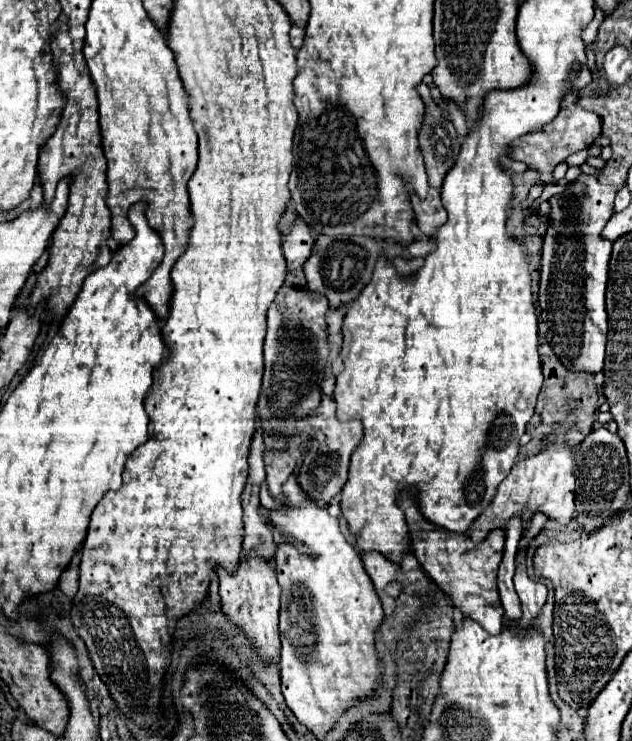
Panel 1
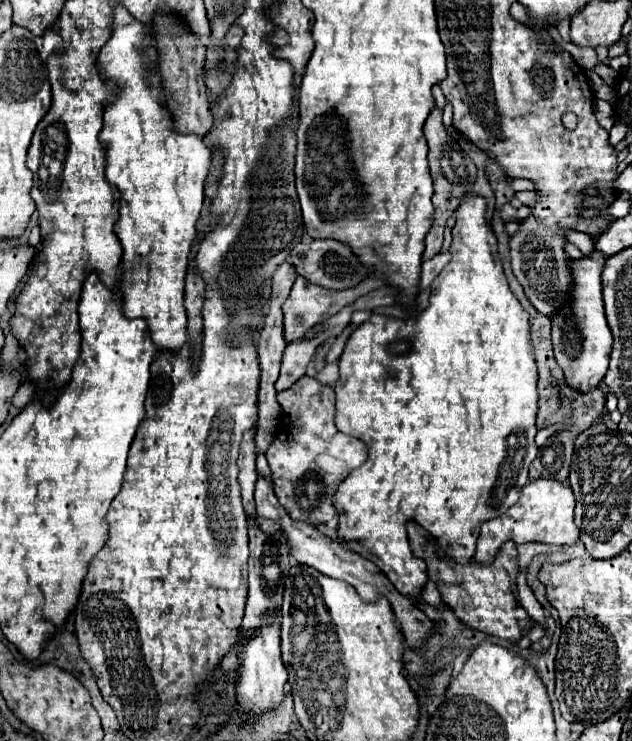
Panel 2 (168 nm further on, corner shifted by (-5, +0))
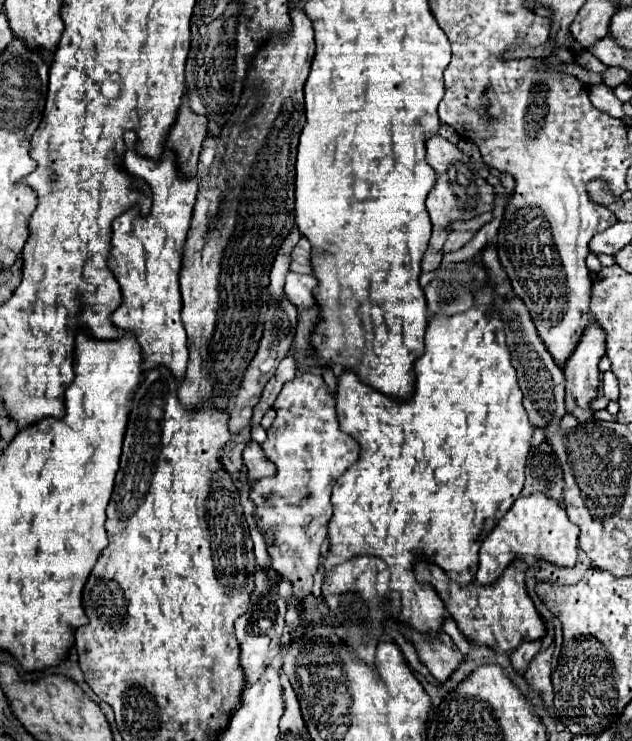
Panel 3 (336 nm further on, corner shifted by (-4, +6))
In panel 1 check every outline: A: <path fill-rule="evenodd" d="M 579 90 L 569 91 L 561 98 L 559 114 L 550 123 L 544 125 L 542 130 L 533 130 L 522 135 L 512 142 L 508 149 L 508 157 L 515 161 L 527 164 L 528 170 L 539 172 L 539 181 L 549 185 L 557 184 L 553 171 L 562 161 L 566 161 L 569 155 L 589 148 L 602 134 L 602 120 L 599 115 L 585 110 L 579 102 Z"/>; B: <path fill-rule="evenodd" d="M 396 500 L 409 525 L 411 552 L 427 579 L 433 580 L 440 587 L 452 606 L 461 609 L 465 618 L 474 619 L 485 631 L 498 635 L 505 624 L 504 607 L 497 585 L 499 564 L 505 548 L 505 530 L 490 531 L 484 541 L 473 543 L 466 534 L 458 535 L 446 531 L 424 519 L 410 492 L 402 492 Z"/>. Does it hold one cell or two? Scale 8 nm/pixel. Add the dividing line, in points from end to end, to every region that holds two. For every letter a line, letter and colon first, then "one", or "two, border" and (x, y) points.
A: one
B: one

